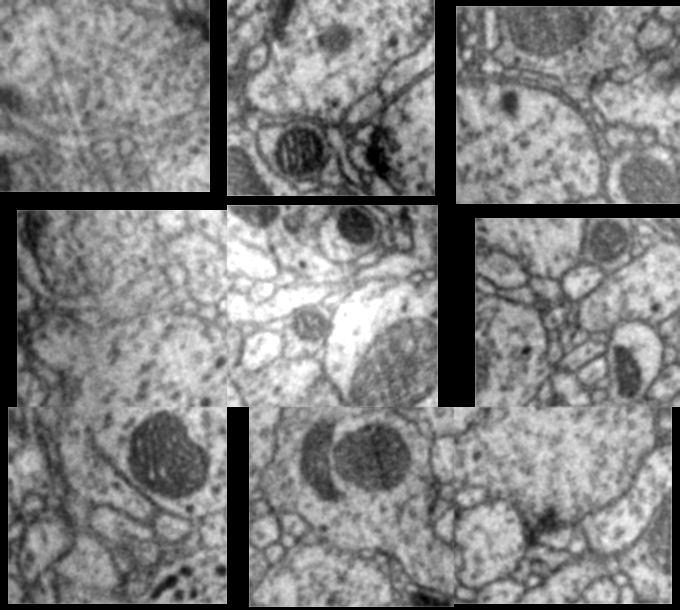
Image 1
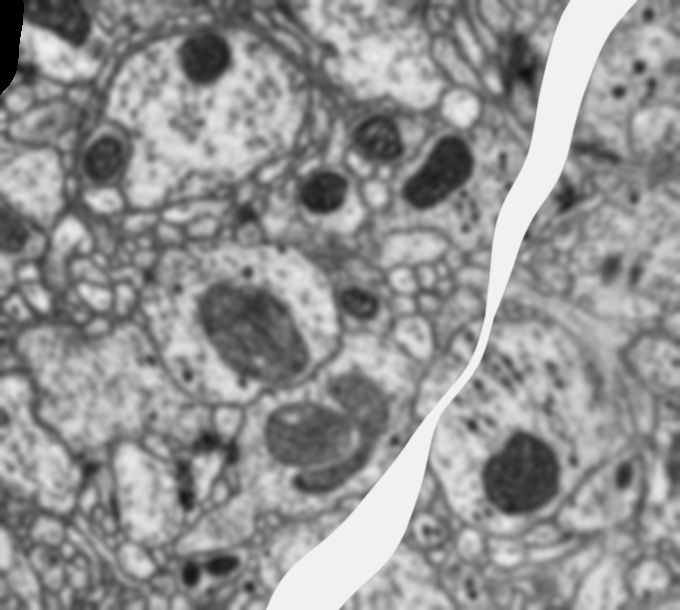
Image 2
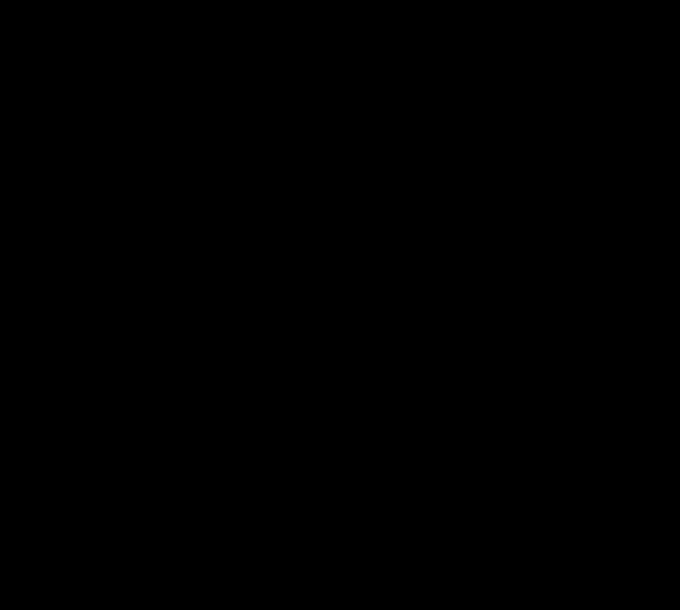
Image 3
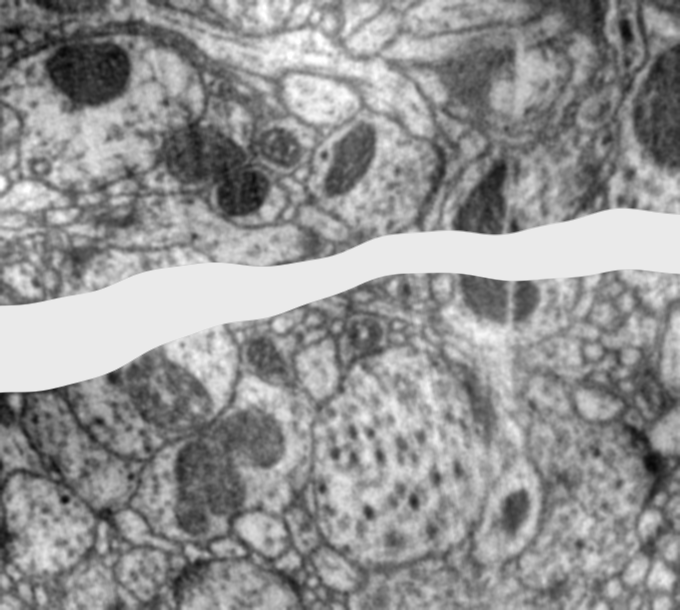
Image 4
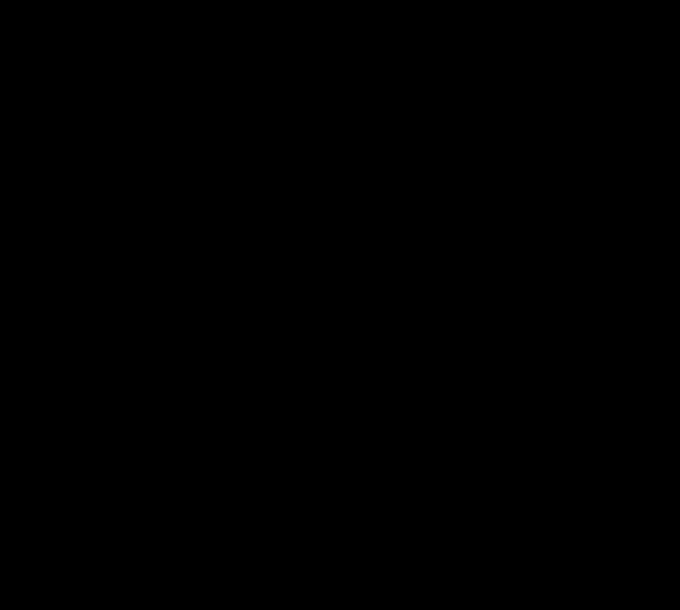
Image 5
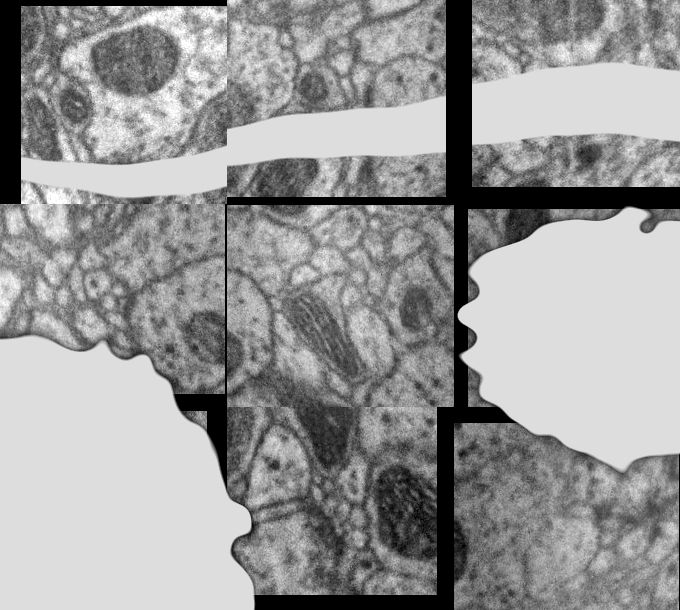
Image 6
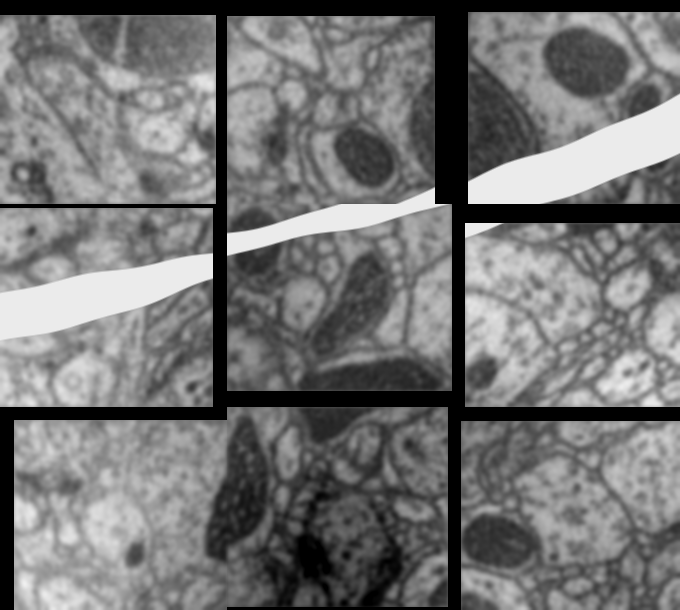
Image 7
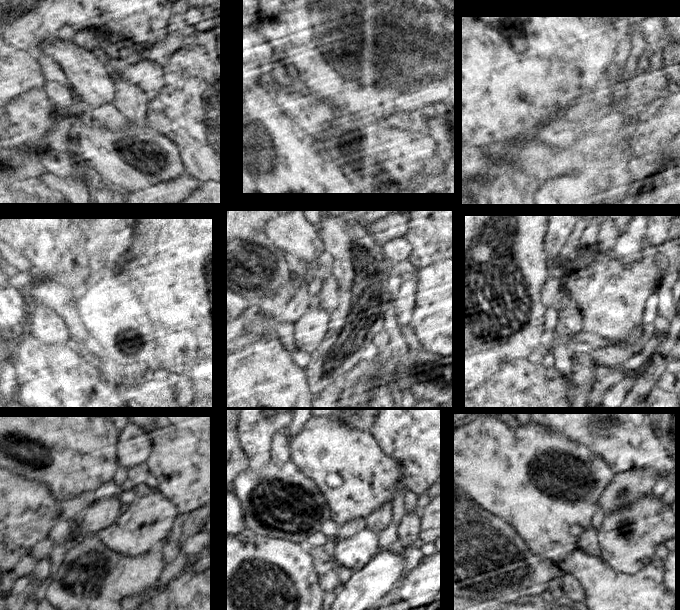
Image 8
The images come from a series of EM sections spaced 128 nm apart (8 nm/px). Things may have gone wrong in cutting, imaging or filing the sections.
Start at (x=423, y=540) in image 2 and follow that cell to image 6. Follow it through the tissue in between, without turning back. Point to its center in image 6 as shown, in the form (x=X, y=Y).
(x=281, y=470)

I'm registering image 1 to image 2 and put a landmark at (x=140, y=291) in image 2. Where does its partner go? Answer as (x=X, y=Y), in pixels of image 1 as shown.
(x=552, y=358)

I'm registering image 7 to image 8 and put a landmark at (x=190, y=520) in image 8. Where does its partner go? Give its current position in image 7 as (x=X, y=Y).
(x=671, y=376)

